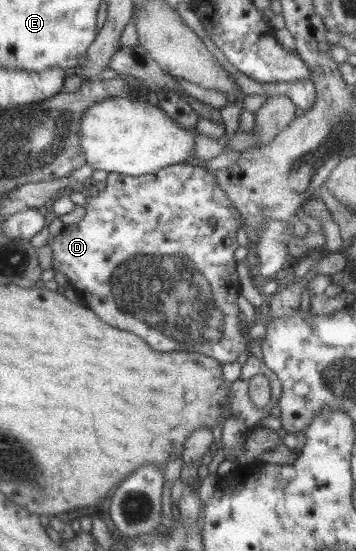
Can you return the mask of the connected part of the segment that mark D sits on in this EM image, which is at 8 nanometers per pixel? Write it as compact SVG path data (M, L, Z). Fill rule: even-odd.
M184 162L175 165L166 165L155 173L145 174L139 177L107 173L106 186L97 194L86 198L84 206L85 215L77 224L64 226L58 236L48 236L46 245L51 248L52 268L57 270L69 279L77 299L80 303L96 314L105 324L110 327L132 332L140 336L145 342L159 352L185 351L198 352L204 354L220 364L233 362L243 351L249 351L249 343L243 338L243 331L238 324L237 297L240 294L239 278L235 271L236 260L233 251L238 247L236 232L242 227L241 218L237 214L237 209L227 200L225 194L217 188L213 171L206 170L197 162ZM213 220L215 226L211 228L209 221Z

